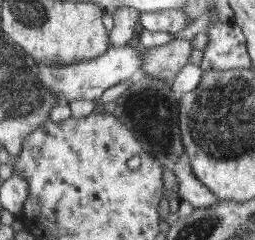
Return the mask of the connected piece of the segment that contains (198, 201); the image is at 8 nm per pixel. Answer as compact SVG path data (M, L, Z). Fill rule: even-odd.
M178 159L173 170L179 182L178 194L182 200L187 200L195 209L208 208L218 203L216 193L197 179L190 161Z

